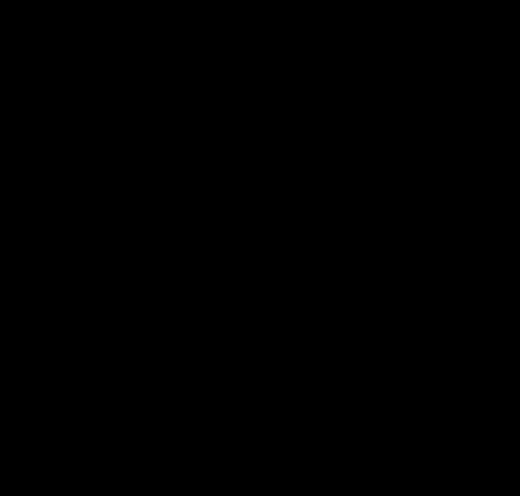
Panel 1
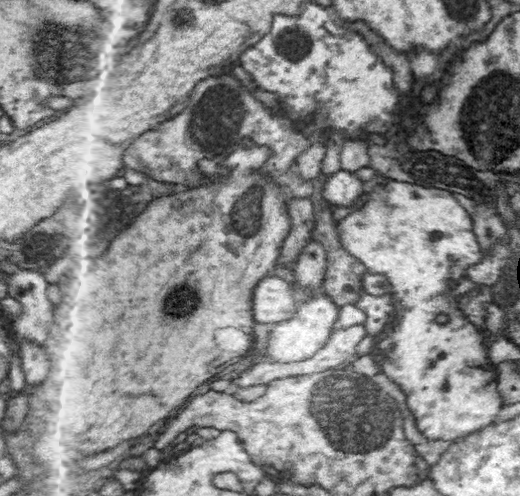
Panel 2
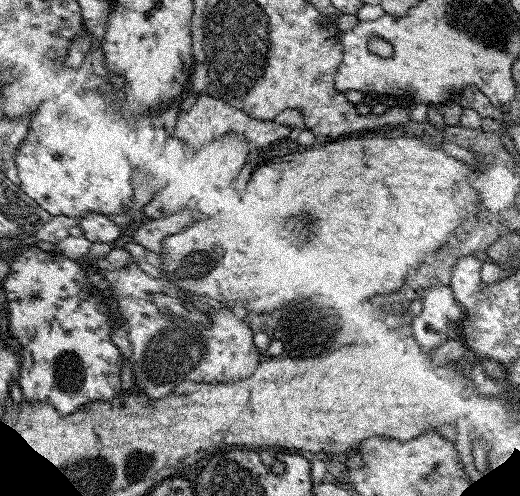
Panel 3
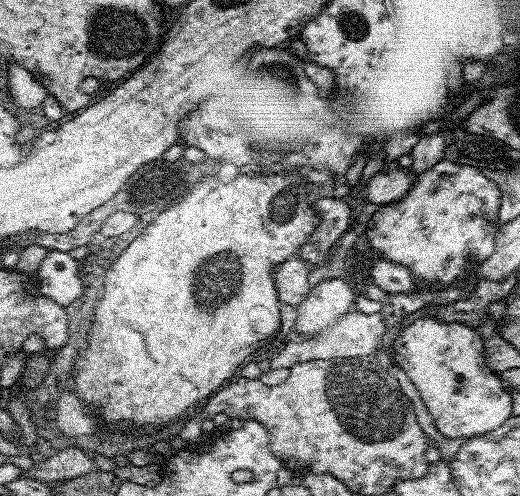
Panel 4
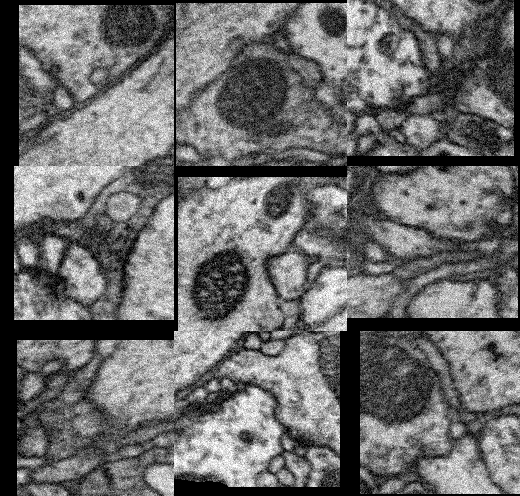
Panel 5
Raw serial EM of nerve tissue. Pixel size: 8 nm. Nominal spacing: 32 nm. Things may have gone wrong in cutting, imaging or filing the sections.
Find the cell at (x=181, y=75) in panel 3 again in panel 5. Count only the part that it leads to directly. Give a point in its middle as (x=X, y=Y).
(x=494, y=370)

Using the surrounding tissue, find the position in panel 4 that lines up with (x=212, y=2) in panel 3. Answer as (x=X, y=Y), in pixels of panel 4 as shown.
(x=411, y=419)

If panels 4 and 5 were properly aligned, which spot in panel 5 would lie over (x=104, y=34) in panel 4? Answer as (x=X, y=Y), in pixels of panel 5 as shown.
(x=113, y=24)

